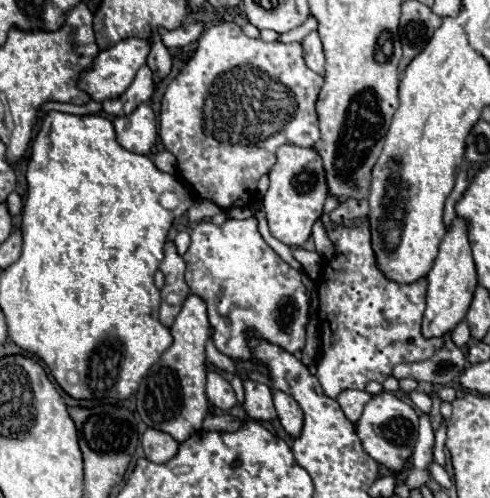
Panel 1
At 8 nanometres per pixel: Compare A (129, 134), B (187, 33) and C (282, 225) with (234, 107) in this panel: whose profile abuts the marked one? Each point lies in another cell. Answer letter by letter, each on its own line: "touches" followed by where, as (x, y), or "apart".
A: touches (157, 130)
B: touches (201, 33)
C: touches (287, 144)

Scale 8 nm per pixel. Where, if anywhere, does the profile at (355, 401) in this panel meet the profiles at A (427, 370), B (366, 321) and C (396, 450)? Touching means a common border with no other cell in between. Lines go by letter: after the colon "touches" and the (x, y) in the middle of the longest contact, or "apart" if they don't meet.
A: apart
B: touches (350, 388)
C: touches (362, 409)

